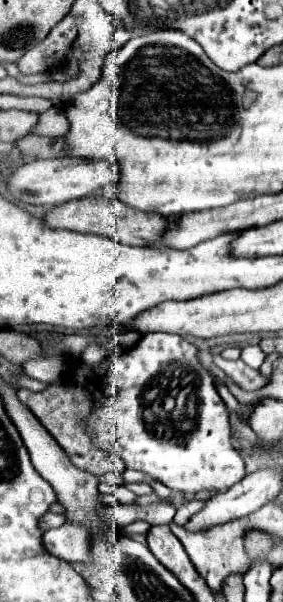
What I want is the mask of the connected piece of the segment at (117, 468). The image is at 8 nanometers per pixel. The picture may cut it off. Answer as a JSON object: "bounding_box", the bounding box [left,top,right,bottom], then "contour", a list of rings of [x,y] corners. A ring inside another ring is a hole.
{"bounding_box":[17,384,125,476],"contour":[[[51,384],[42,392],[31,392],[21,388],[17,391],[17,397],[47,428],[47,432],[57,440],[57,444],[65,450],[67,458],[77,468],[81,468],[81,470],[85,470],[89,474],[95,474],[95,476],[103,476],[107,472],[123,474],[125,464],[119,458],[107,454],[105,450],[99,450],[91,442],[91,438],[87,436],[87,432],[83,428],[83,418],[91,412],[91,398],[89,398],[87,390],[83,390],[79,386],[73,386],[73,384]],[[75,394],[77,394],[77,402],[75,402]],[[75,424],[77,424],[77,428],[75,428]]]}

